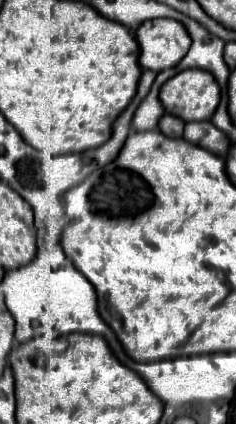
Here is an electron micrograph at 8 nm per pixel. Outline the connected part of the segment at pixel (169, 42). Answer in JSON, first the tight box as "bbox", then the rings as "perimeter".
{"bbox":[136,18,190,72],"perimeter":[[[156,18],[142,22],[142,26],[136,30],[136,40],[140,44],[140,60],[138,60],[140,66],[154,72],[174,68],[190,50],[190,34],[184,30],[184,24],[170,18]]]}

